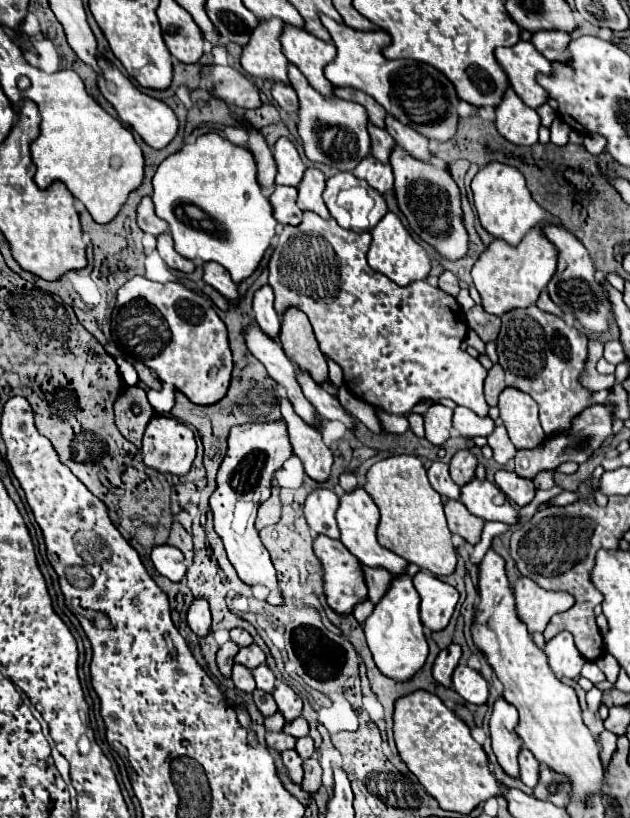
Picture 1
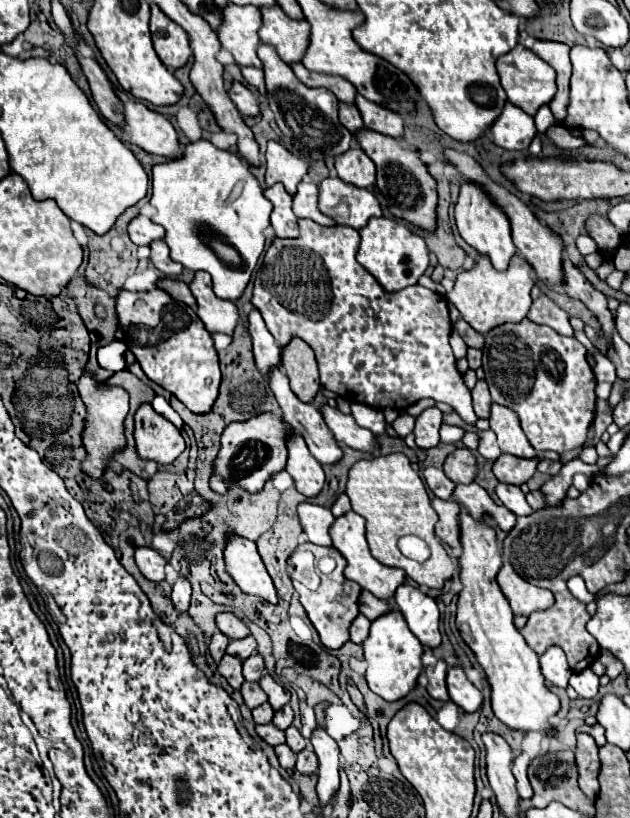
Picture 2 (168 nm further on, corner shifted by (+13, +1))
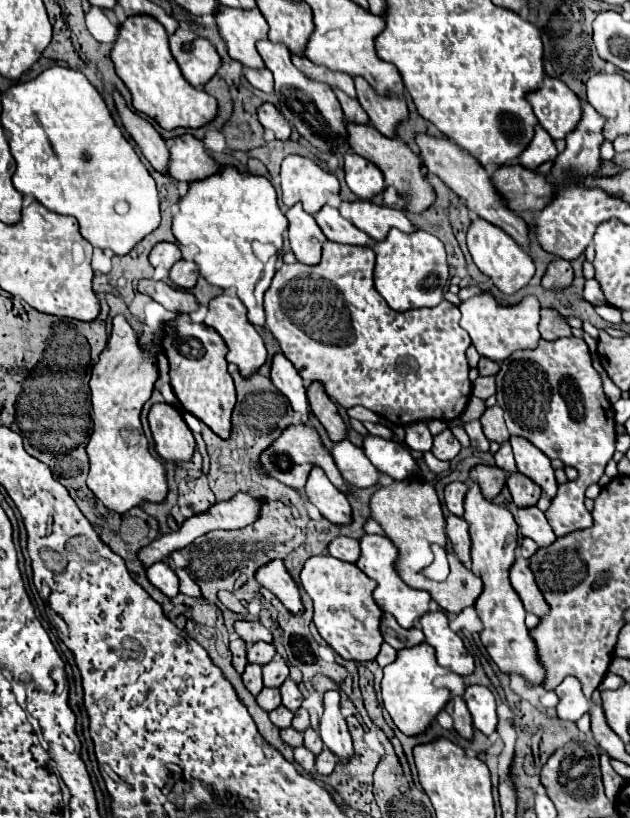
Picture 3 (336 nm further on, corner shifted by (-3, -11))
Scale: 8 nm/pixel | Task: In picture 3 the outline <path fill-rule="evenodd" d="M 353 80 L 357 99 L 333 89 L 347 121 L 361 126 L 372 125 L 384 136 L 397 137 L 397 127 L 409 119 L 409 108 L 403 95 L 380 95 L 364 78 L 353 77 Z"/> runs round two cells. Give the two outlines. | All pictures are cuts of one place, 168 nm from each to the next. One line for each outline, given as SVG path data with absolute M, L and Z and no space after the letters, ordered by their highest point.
M353 77L358 103L364 108L371 125L389 138L397 137L397 127L409 119L406 99L397 95L380 95L361 77Z
M333 89L336 98L340 101L344 117L349 123L356 123L358 125L371 125L368 114L364 108L358 103L357 99L349 98L346 93L338 89Z

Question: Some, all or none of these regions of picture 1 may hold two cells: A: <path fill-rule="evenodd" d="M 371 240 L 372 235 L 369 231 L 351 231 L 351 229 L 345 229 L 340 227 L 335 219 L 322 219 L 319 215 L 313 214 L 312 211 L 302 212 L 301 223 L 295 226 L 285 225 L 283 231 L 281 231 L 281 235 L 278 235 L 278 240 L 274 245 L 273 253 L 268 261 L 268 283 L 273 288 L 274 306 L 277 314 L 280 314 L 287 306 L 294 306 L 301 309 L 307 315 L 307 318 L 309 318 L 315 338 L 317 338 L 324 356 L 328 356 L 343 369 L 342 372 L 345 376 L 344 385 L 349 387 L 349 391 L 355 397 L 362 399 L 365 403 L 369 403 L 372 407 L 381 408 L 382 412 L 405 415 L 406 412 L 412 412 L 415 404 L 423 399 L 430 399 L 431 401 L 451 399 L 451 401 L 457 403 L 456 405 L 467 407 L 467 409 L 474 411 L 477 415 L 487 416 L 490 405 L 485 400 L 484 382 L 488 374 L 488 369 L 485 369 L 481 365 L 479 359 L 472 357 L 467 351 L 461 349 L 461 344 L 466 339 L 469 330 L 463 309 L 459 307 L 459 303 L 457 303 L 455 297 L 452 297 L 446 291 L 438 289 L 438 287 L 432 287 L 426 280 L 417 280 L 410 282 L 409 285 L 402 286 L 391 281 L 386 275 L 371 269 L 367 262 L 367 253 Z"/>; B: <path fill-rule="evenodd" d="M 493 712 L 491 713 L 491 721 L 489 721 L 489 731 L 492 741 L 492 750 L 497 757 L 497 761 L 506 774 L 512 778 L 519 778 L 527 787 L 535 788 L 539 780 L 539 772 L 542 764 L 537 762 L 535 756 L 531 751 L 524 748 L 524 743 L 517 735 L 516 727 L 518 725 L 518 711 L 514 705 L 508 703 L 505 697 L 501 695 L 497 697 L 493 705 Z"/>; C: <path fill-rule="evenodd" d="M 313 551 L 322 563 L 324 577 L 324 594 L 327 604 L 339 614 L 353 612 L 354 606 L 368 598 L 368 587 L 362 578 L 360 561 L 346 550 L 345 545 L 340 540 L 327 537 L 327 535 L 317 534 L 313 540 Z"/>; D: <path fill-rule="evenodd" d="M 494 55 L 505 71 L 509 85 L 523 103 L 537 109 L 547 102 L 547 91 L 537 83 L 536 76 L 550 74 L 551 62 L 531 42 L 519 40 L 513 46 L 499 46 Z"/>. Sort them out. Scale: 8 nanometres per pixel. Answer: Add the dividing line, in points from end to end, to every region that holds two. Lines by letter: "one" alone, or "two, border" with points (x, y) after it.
A: one
B: two, border (523, 748), (517, 753), (518, 776)
C: one
D: one

